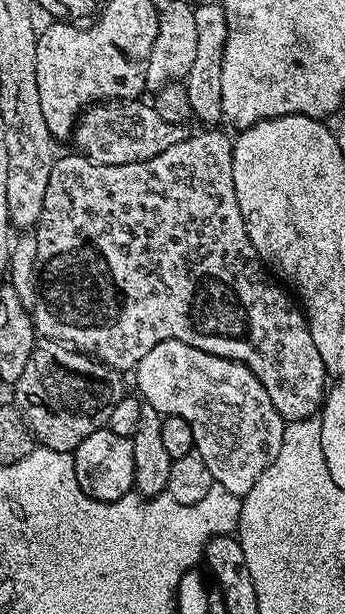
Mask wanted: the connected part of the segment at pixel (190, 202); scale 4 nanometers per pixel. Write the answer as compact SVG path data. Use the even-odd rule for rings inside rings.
M218 128L203 129L206 130L203 134L191 133L180 144L172 144L172 148L164 148L160 156L152 156L136 164L101 166L77 152L66 154L63 158L62 155L55 157L52 176L48 176L48 188L44 192L44 208L33 231L36 236L36 272L32 307L34 329L41 337L62 342L65 346L73 346L74 349L89 354L91 358L96 358L119 372L133 371L138 362L144 360L144 356L148 356L152 348L156 348L156 344L169 338L180 340L192 348L200 348L209 354L231 358L234 362L243 362L254 373L256 380L264 384L264 392L268 392L268 400L272 400L276 412L280 412L280 416L286 419L287 423L313 418L321 411L328 389L326 365L324 360L320 360L320 352L316 352L316 344L312 344L310 325L306 323L306 316L296 305L295 299L273 277L266 278L267 267L258 257L256 248L252 248L252 240L246 231L244 216L240 216L240 204L236 204L236 188L232 184L234 143L231 135L228 136L224 131L214 129Z

